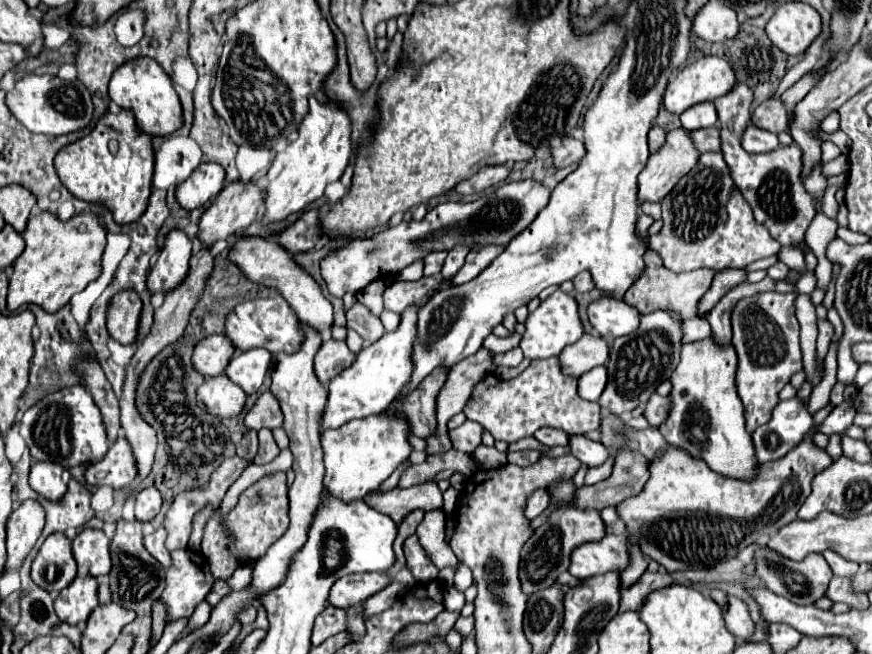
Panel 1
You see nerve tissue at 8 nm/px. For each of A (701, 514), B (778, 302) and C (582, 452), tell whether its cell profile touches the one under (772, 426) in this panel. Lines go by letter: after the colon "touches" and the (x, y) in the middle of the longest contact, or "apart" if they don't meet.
A: touches (788, 450)
B: touches (768, 420)
C: apart

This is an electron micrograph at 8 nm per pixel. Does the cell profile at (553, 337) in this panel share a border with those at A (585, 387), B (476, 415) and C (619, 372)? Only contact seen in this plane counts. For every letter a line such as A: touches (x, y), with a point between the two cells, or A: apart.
A: apart
B: touches (545, 358)
C: apart

